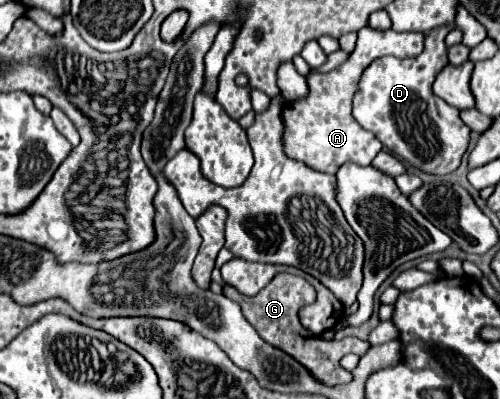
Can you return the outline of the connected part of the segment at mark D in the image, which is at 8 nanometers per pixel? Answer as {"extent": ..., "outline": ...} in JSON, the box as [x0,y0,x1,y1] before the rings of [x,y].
{"extent":[352,24,470,174],"outline":[[[454,24],[430,30],[426,34],[424,52],[416,58],[400,60],[390,56],[386,70],[384,56],[376,58],[362,72],[352,100],[352,114],[364,130],[372,132],[392,154],[428,174],[448,174],[456,170],[470,142],[470,128],[462,122],[460,110],[448,106],[432,92],[436,76],[448,64],[444,38],[452,26]]]}

